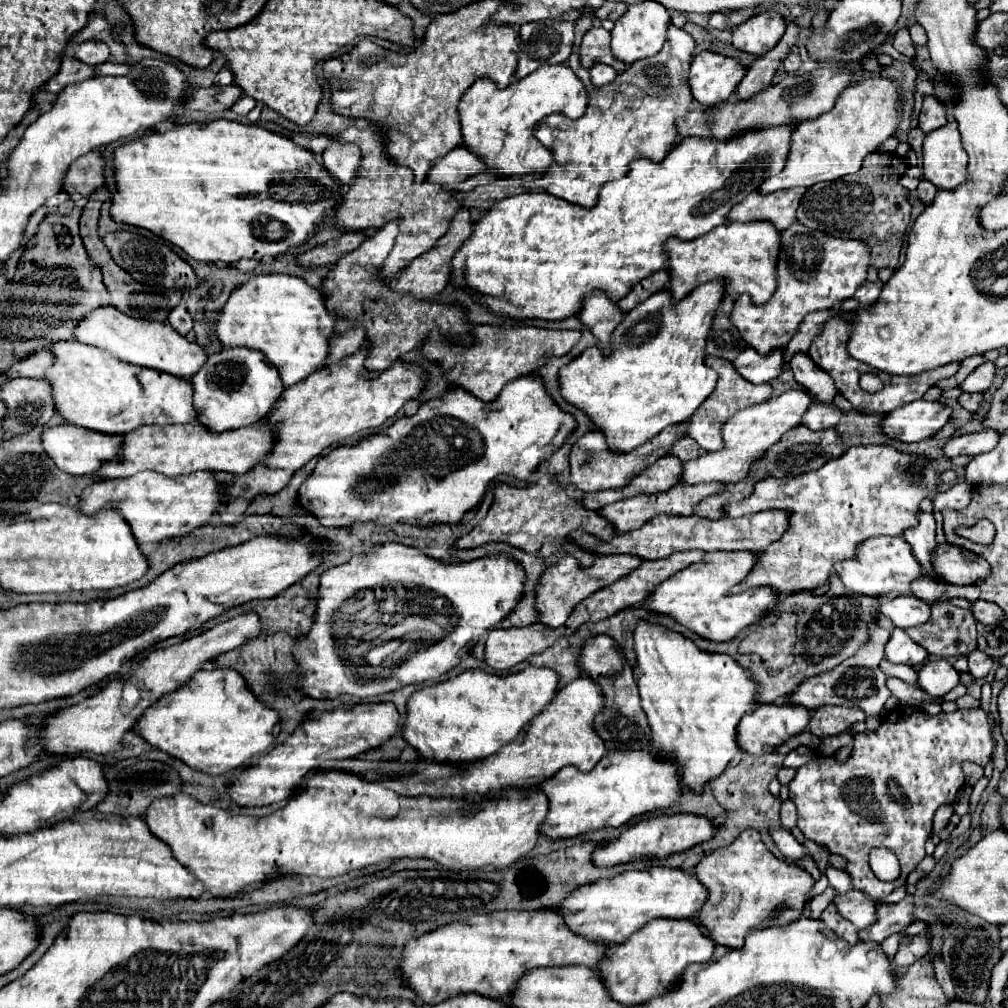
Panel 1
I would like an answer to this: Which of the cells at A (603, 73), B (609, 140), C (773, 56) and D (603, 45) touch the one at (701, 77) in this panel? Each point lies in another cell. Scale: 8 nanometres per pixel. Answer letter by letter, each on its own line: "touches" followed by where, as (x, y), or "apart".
A: apart
B: touches (687, 78)
C: touches (739, 82)
D: apart

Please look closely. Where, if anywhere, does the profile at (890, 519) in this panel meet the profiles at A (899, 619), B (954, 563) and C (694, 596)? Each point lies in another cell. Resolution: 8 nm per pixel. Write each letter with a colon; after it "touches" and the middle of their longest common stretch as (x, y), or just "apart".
A: apart
B: apart
C: touches (761, 586)

